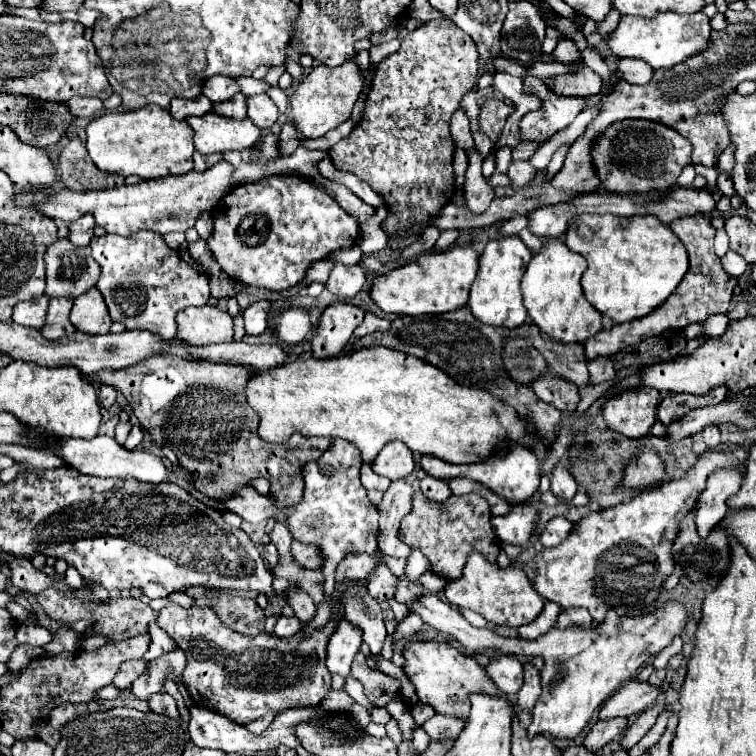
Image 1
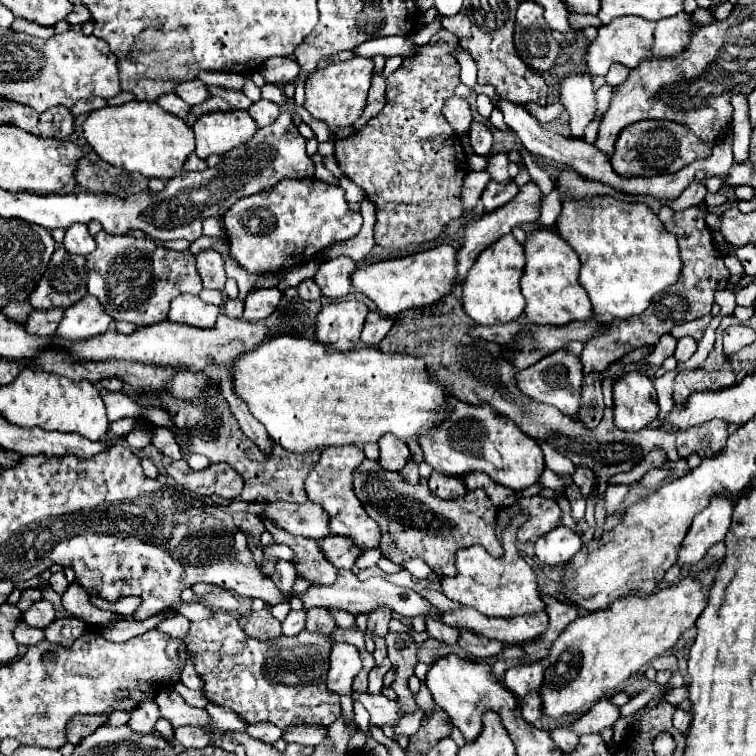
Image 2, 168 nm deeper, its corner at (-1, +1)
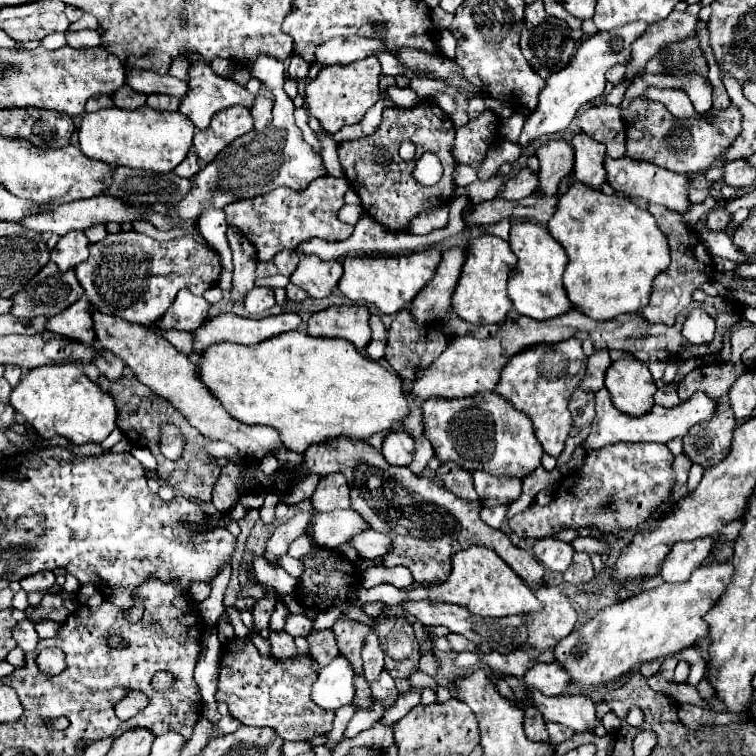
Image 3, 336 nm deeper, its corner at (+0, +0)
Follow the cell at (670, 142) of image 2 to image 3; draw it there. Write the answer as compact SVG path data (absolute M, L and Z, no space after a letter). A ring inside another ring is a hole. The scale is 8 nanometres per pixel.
M636 98L624 110L624 120L630 120L626 134L626 148L628 148L626 156L630 158L634 156L634 160L652 162L676 174L692 174L708 170L742 132L742 114L734 106L726 110L712 108L712 124L710 124L706 118L678 120L670 114L670 110L662 102Z

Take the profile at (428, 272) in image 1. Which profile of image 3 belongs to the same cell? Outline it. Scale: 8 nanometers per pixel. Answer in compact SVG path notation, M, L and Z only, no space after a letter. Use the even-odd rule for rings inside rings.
M432 248L402 256L344 258L342 260L344 274L338 280L338 290L354 304L374 304L382 314L396 314L402 308L406 308L412 302L412 298L432 280L440 258L442 258L440 252Z

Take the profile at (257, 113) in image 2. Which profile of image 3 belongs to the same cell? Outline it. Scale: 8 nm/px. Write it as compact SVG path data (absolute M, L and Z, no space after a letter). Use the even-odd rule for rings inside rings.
M256 96L250 112L254 116L254 128L256 130L266 128L272 122L272 100L264 96Z

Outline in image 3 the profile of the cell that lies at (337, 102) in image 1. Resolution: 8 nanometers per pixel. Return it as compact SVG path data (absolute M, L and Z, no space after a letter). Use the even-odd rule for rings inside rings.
M368 56L360 62L348 66L326 66L318 72L316 80L306 86L306 106L312 116L316 116L322 128L330 134L336 134L346 124L356 124L364 118L366 110L374 106L380 98L380 62L376 56Z

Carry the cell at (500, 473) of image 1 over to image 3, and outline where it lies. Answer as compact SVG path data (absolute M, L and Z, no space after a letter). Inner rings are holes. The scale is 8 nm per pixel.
M480 392L460 400L430 398L422 404L422 408L424 408L424 432L432 442L436 456L442 462L452 460L470 472L486 470L494 476L518 476L518 478L524 478L528 472L540 466L540 458L544 452L542 446L538 444L538 438L534 436L534 426L530 424L530 418L524 412L518 412L518 408L514 408L506 398L498 396L496 392Z

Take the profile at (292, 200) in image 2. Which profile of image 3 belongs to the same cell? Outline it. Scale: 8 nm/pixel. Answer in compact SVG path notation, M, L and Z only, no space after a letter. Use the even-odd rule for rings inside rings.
M322 176L316 178L306 190L294 192L290 188L276 188L268 194L238 200L224 208L226 222L236 226L258 250L258 260L272 260L280 250L296 250L302 240L322 238L330 242L346 240L352 234L352 226L338 220L338 210L344 206L344 194L350 188L346 178Z

